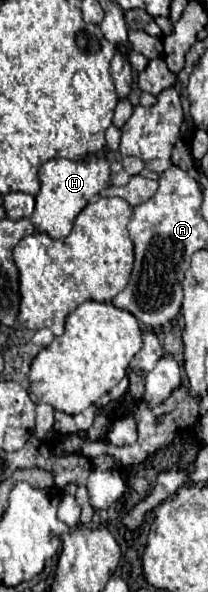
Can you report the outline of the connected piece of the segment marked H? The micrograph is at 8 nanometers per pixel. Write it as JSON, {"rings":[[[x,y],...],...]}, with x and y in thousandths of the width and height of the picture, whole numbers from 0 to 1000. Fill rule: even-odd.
{"rings":[[[413,262],[404,269],[250,269],[192,285],[192,326],[173,329],[173,353],[144,367],[173,390],[231,394],[260,404],[308,404],[346,390],[356,367],[442,340],[500,316],[529,313],[529,272],[481,262]]]}

